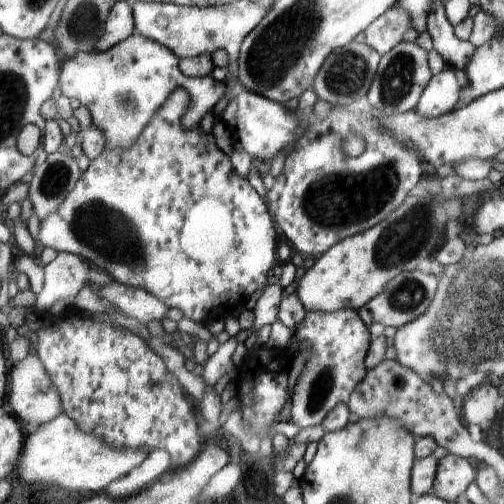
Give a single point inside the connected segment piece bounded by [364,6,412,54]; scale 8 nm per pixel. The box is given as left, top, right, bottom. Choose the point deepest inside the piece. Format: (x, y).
(386, 32)

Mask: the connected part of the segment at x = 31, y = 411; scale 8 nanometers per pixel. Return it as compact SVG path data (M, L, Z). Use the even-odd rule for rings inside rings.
M34 349L23 361L12 367L9 402L13 413L18 418L25 420L26 424L30 424L30 422L37 422L39 425L50 423L65 412L62 395L54 384L44 361Z

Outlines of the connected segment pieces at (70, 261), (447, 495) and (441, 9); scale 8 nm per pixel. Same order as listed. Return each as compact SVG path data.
M61 251L51 263L44 266L45 286L37 296L35 307L40 312L49 311L58 300L63 300L67 308L77 305L80 291L92 284L92 268L81 256Z
M448 453L439 460L433 493L445 501L455 502L456 498L474 480L474 468L462 457Z
M434 5L428 13L428 32L433 48L442 56L445 68L465 70L471 61L475 46L460 40L445 15L445 6Z

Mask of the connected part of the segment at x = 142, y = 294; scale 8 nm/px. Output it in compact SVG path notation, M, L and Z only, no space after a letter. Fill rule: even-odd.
M114 282L110 286L98 288L98 292L108 299L117 310L133 316L145 323L161 320L168 314L167 304L145 288Z

